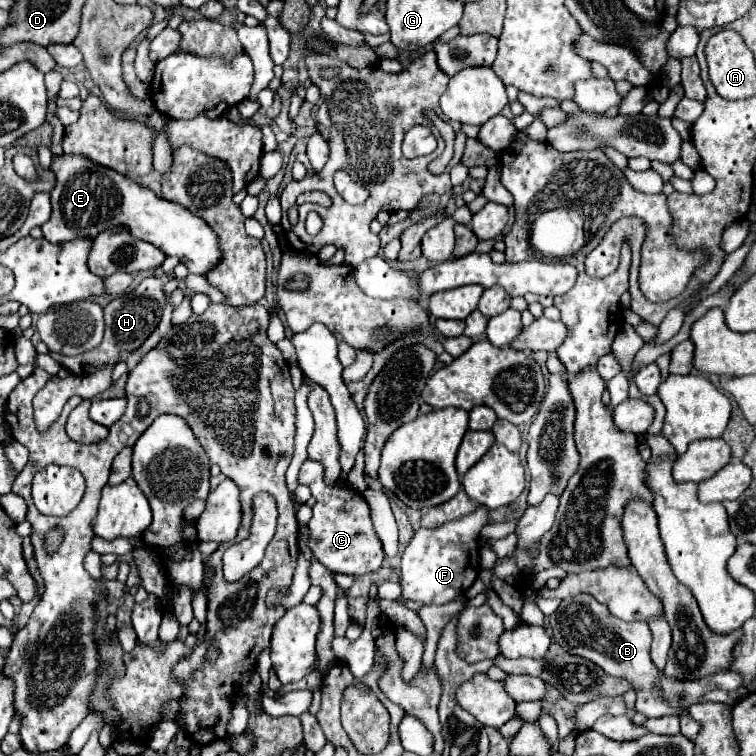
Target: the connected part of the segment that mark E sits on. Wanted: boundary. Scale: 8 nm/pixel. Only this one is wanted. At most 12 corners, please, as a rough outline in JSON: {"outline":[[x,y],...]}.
{"outline":[[58,156],[48,242],[128,226],[204,276],[218,234],[82,156]]}

